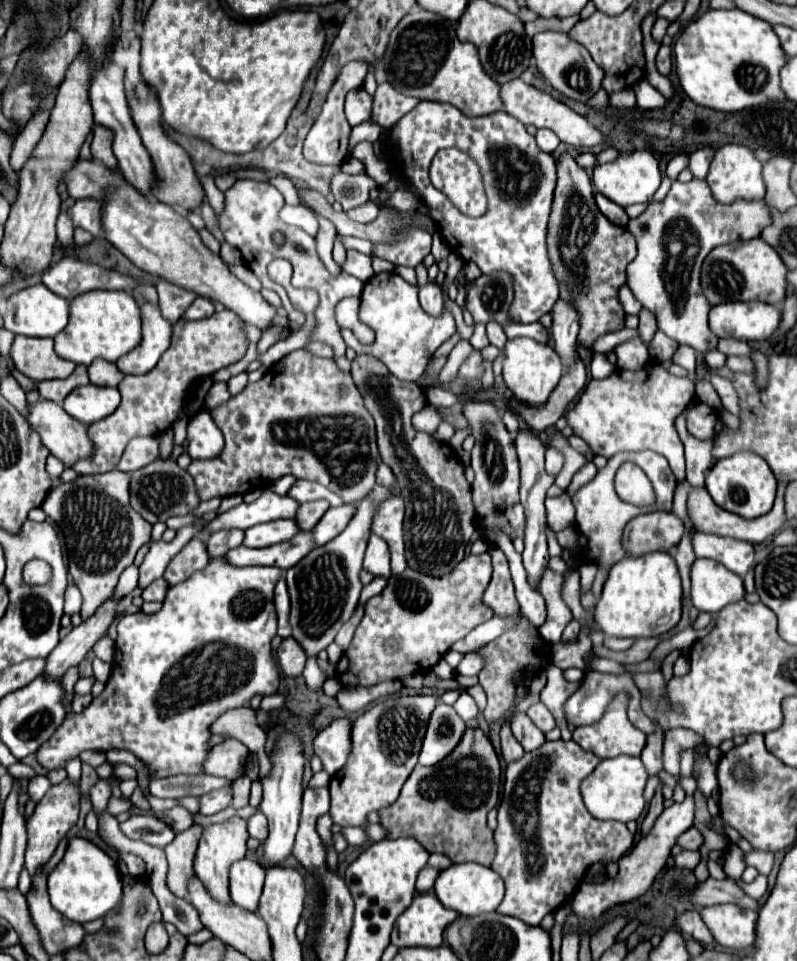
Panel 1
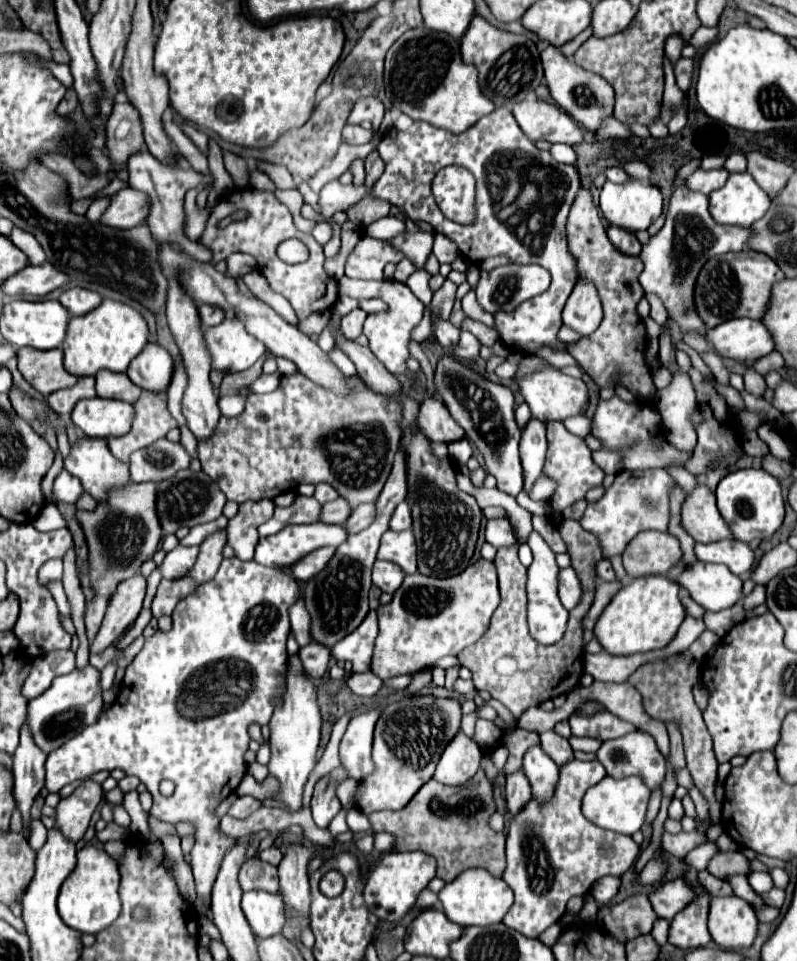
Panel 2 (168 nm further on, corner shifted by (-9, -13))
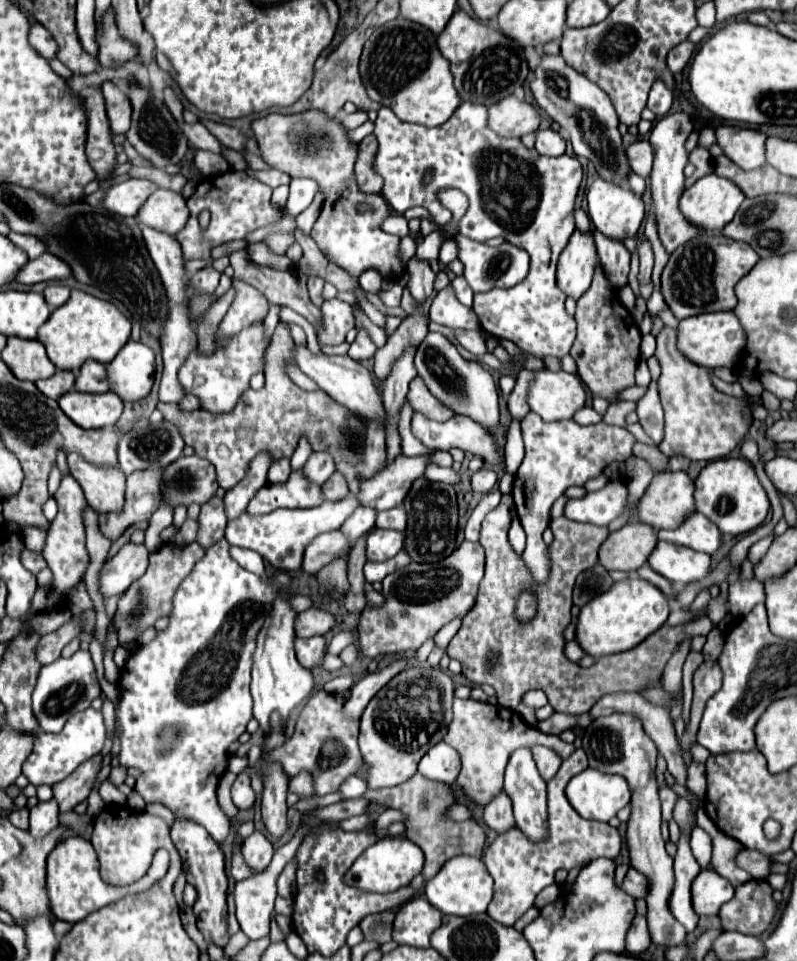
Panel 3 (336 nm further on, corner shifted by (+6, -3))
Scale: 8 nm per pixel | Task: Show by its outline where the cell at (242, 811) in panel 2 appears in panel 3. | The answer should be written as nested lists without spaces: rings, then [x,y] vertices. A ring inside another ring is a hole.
[[[240,773],[232,785],[232,801],[234,805],[252,805],[254,803],[254,791],[250,787],[248,773]]]

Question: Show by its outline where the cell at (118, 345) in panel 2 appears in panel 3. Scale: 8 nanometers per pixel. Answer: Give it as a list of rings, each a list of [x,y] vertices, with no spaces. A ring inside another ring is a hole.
[[[72,289],[70,299],[60,309],[54,309],[50,319],[40,327],[38,341],[46,347],[48,359],[58,369],[78,373],[86,359],[110,363],[130,339],[131,329],[129,317],[112,302]]]

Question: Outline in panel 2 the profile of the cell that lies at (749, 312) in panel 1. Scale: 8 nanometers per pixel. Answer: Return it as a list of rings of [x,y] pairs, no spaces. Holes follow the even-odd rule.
[[[729,319],[707,331],[707,341],[713,343],[721,357],[735,361],[757,361],[775,349],[773,335],[763,321]]]

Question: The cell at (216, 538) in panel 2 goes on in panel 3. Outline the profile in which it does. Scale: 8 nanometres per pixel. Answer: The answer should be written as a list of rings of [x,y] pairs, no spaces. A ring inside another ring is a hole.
[[[214,495],[210,501],[206,501],[202,505],[198,521],[200,521],[200,531],[196,541],[204,545],[204,549],[208,549],[216,541],[220,541],[220,537],[224,537],[224,529],[228,523],[228,517],[224,511],[224,499]]]

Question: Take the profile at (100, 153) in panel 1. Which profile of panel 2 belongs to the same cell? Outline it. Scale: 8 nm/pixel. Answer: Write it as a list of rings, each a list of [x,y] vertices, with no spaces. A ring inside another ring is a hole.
[[[115,103],[115,111],[105,125],[105,137],[105,155],[115,165],[125,165],[143,147],[143,127],[131,103]]]

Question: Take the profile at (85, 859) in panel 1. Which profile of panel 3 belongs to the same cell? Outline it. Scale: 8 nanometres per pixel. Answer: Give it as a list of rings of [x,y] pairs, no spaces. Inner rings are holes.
[[[68,837],[60,841],[56,849],[52,849],[52,853],[48,855],[48,877],[46,879],[48,879],[48,895],[50,895],[52,911],[56,919],[68,921],[68,923],[82,921],[84,917],[88,917],[88,913],[124,897],[126,893],[134,893],[134,885],[130,891],[126,887],[104,883],[98,873],[96,851],[92,843],[86,841],[84,837]]]

